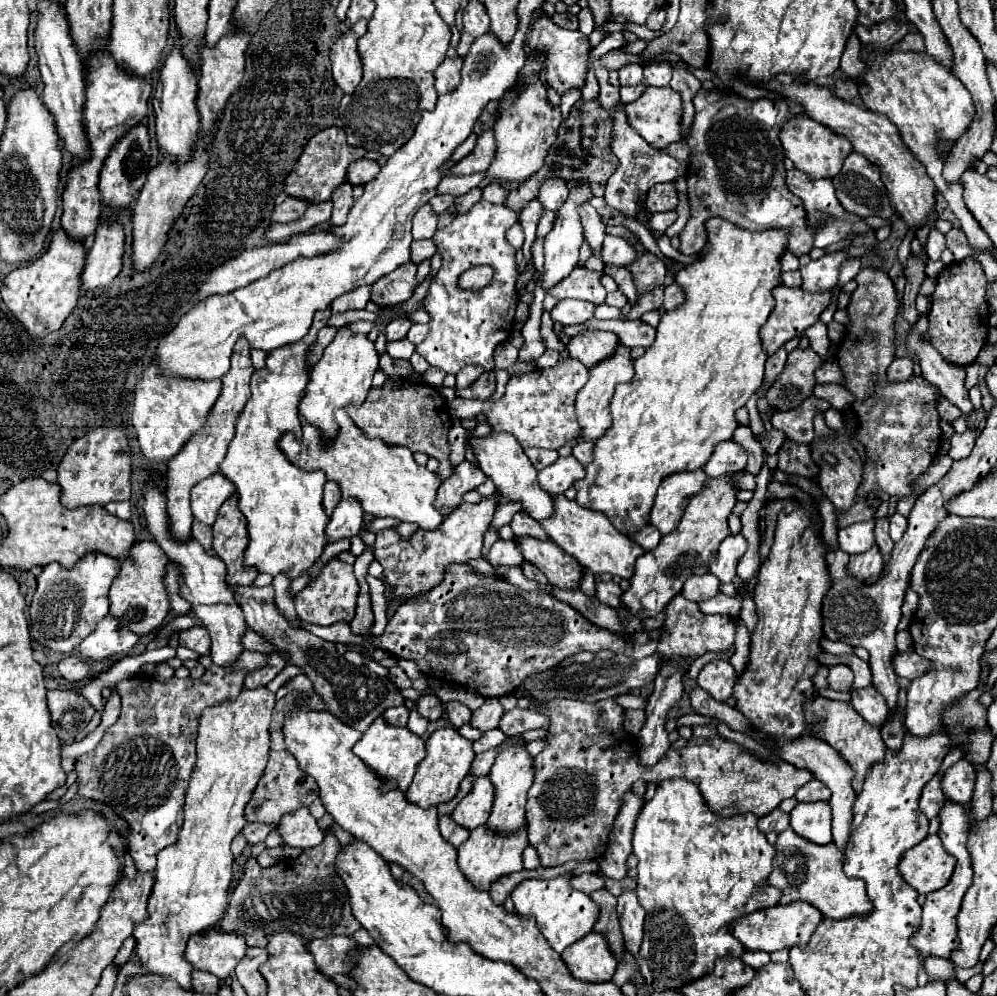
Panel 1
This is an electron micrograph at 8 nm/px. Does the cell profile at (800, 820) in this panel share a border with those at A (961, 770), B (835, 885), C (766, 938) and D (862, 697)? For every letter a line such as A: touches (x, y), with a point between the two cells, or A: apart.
A: apart
B: touches (808, 840)
C: apart
D: apart

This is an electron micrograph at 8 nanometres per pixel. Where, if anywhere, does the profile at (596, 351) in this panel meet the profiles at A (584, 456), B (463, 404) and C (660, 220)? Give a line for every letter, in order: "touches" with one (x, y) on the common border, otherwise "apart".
A: apart
B: touches (579, 360)
C: apart

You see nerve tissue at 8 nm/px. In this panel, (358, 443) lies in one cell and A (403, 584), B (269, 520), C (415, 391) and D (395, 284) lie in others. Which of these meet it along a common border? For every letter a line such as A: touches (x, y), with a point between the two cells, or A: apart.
A: touches (433, 529)
B: touches (299, 440)
C: touches (375, 438)
D: apart

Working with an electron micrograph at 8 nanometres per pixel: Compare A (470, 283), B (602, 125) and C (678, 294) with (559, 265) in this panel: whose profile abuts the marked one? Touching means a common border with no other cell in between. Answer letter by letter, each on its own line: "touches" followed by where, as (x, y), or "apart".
A: apart
B: touches (588, 183)
C: apart

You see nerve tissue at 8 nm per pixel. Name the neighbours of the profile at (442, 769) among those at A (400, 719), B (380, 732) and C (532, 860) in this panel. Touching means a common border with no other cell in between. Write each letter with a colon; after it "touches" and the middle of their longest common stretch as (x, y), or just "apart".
A: apart
B: touches (416, 766)
C: apart

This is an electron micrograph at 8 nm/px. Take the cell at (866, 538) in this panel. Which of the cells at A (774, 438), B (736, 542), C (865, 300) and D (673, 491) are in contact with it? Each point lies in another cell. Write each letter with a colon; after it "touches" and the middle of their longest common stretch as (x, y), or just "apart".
A: apart
B: apart
C: touches (856, 522)
D: apart

